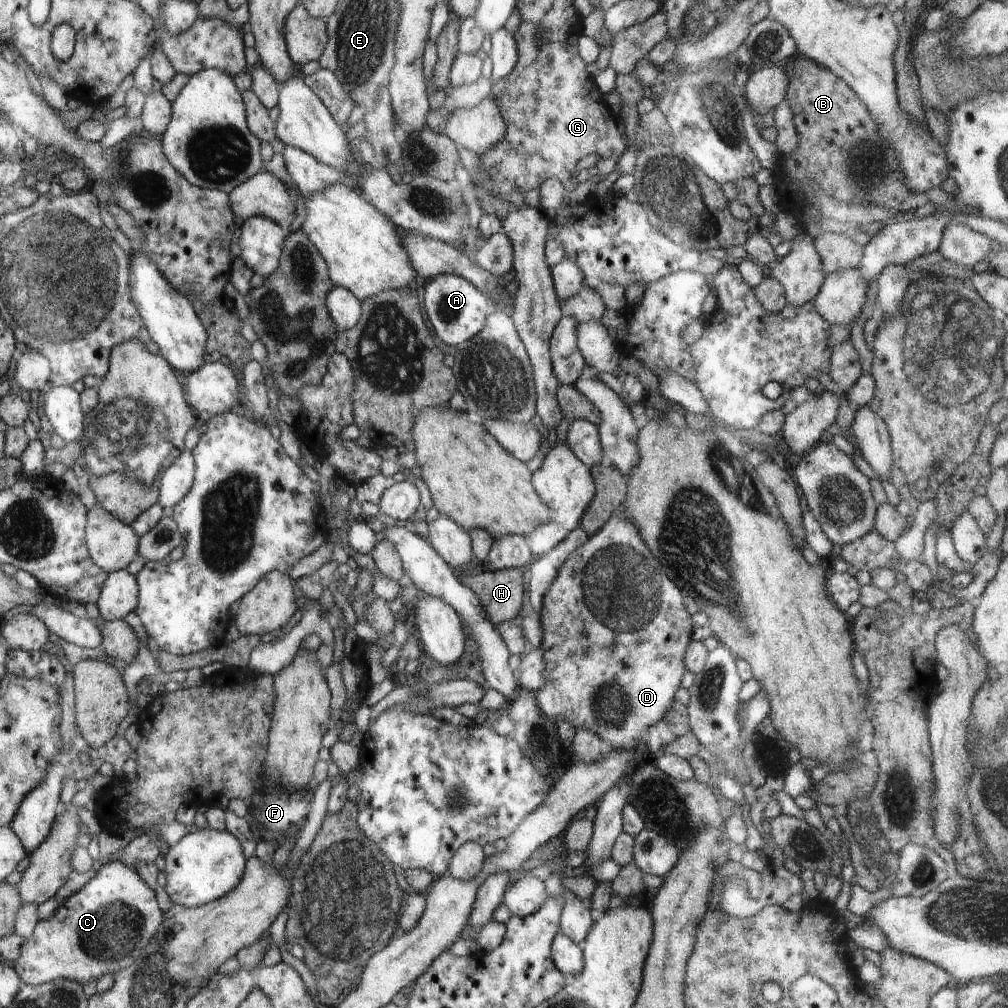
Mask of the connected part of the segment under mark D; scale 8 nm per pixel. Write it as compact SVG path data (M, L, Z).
M620 508L618 514L614 515L596 534L593 534L582 546L573 549L560 566L557 577L554 579L549 593L546 594L543 609L539 614L543 630L543 655L546 668L549 670L549 682L544 688L535 692L540 710L554 721L564 719L574 728L591 730L598 735L607 748L611 749L634 749L639 740L644 739L646 730L655 722L662 720L666 711L674 702L674 697L682 675L686 671L684 657L686 647L690 644L692 630L692 619L690 613L684 606L680 590L674 586L674 582L664 574L660 562L652 556L652 552L646 548L646 543L632 521L629 521Z

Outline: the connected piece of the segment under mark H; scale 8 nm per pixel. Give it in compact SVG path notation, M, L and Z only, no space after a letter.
M504 569L495 573L483 572L474 579L463 571L453 571L455 577L477 591L485 617L495 626L513 620L522 604L523 569Z

